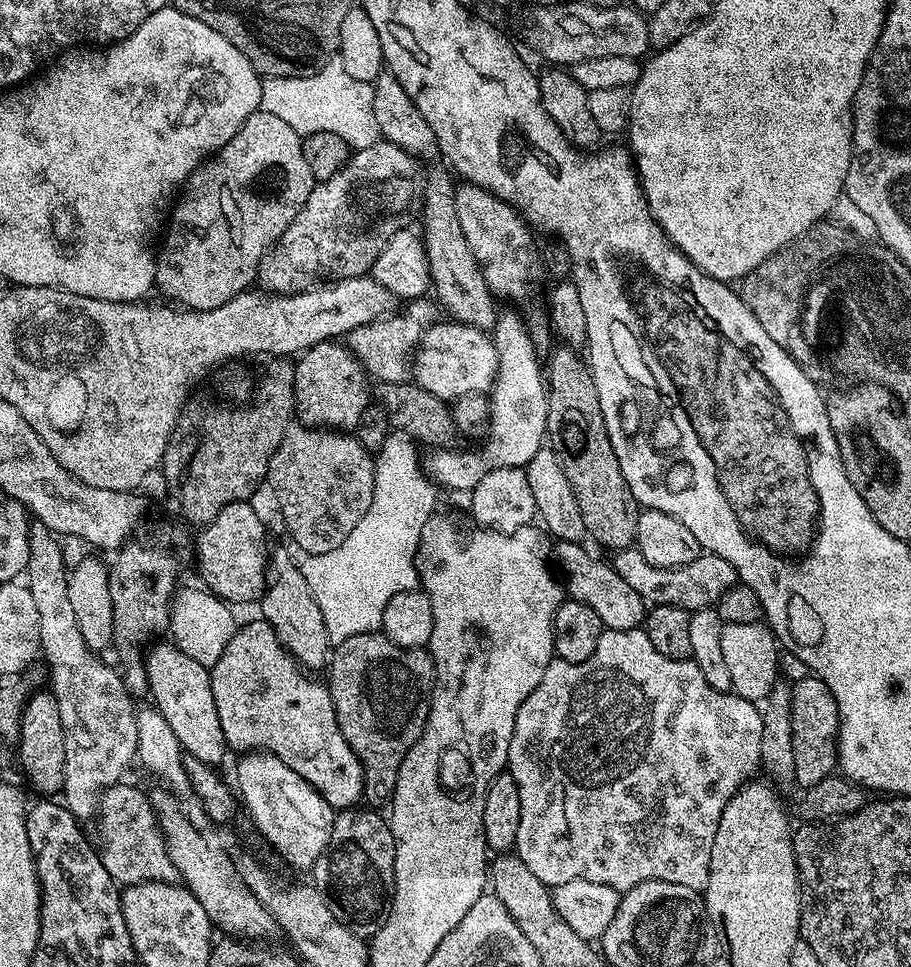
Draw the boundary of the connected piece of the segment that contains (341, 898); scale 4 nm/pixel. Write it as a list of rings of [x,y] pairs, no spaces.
[[[340,810],[336,812],[336,821],[330,834],[330,842],[326,850],[316,860],[316,867],[311,869],[311,883],[326,898],[326,906],[330,906],[330,914],[342,922],[354,934],[365,938],[376,935],[376,931],[386,922],[392,905],[392,892],[396,888],[394,882],[394,854],[396,840],[392,837],[392,826],[387,819],[379,816],[379,811],[360,812],[361,810]]]

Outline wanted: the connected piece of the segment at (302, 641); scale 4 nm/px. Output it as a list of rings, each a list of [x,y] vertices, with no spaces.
[[[273,547],[268,561],[268,579],[263,596],[258,601],[259,615],[278,634],[284,649],[296,659],[296,663],[305,670],[323,669],[330,660],[330,641],[326,634],[326,622],[322,622],[322,610],[302,578],[299,563],[288,557],[284,548]]]

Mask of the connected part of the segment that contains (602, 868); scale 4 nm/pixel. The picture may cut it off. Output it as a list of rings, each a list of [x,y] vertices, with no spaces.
[[[643,627],[631,628],[625,632],[613,628],[605,630],[598,638],[598,650],[594,650],[594,654],[590,654],[590,658],[586,658],[586,662],[571,664],[565,660],[554,658],[546,666],[546,674],[542,674],[542,682],[538,682],[538,686],[534,686],[534,690],[530,690],[530,698],[526,698],[526,702],[522,702],[522,706],[518,710],[518,718],[514,718],[514,734],[510,738],[506,771],[514,778],[514,782],[518,786],[518,802],[522,802],[522,818],[518,822],[515,855],[519,856],[522,862],[526,862],[530,874],[534,874],[534,878],[538,878],[538,882],[549,886],[565,884],[571,880],[585,880],[586,882],[605,884],[623,894],[630,891],[634,886],[638,886],[638,882],[661,880],[662,882],[674,882],[678,886],[703,890],[708,881],[710,846],[714,846],[714,834],[718,834],[718,822],[722,818],[722,810],[726,810],[726,802],[730,802],[730,798],[734,798],[736,791],[743,788],[749,777],[755,773],[752,771],[757,771],[760,768],[760,751],[762,750],[762,718],[760,714],[761,709],[753,701],[744,700],[731,691],[719,692],[709,682],[706,682],[706,678],[702,676],[702,671],[699,670],[693,659],[675,660],[658,654],[658,650],[654,650],[654,646],[650,643],[650,638],[645,634]]]

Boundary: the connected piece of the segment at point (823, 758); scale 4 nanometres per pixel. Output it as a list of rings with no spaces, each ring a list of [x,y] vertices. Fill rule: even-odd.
[[[804,674],[800,681],[791,685],[790,726],[794,738],[794,774],[801,789],[822,782],[822,778],[837,771],[836,737],[840,735],[838,702],[834,694],[817,676]]]

